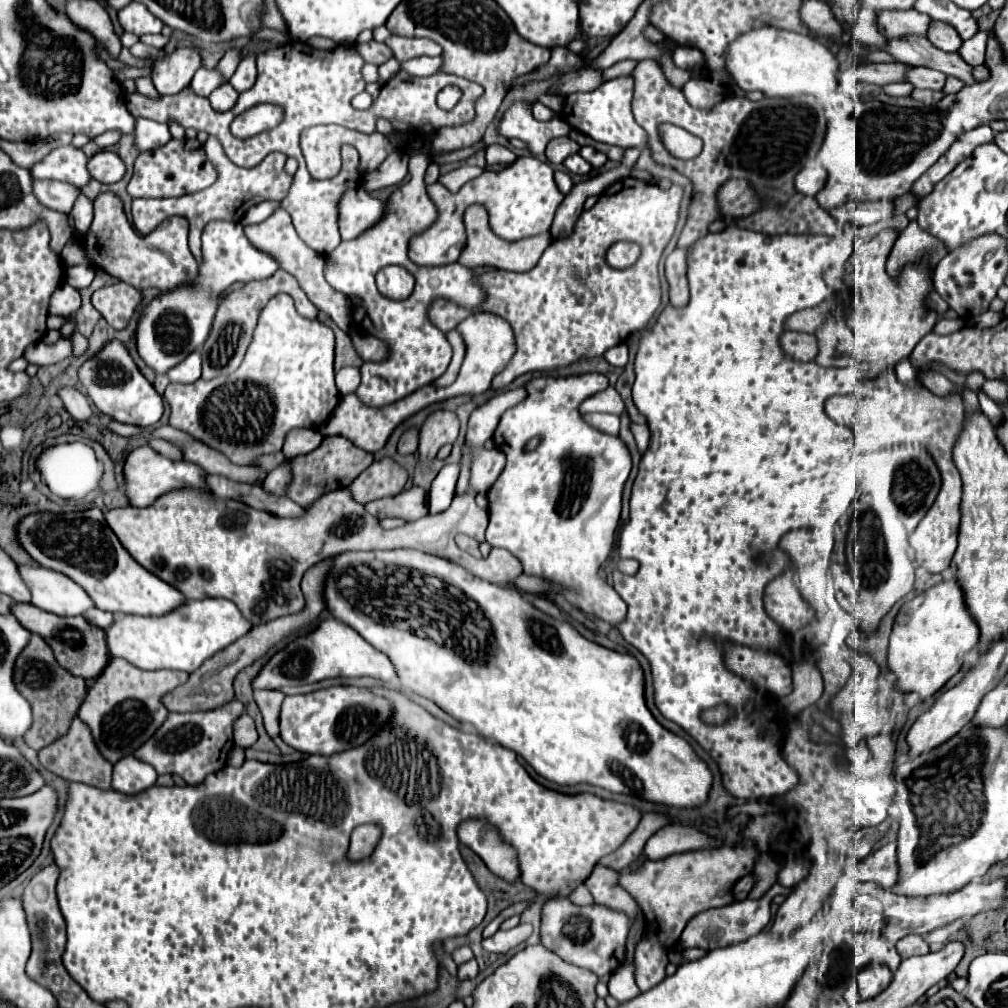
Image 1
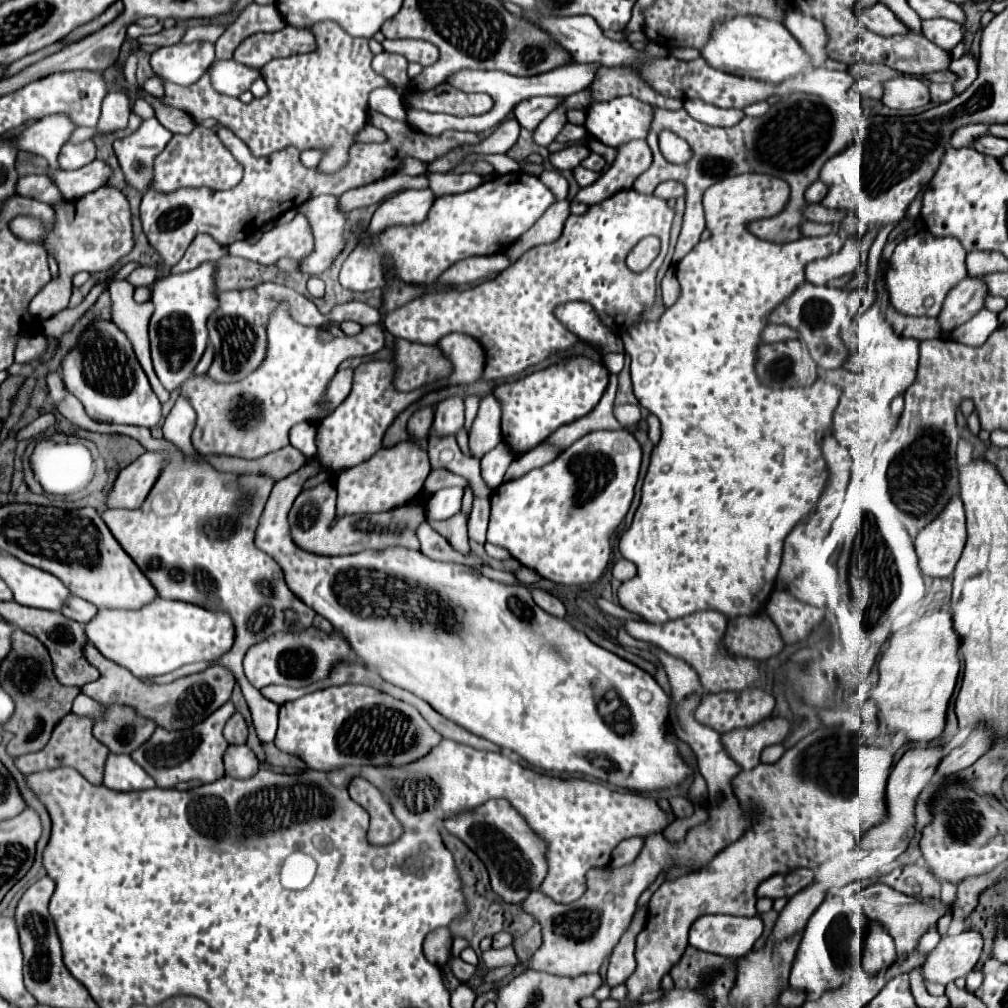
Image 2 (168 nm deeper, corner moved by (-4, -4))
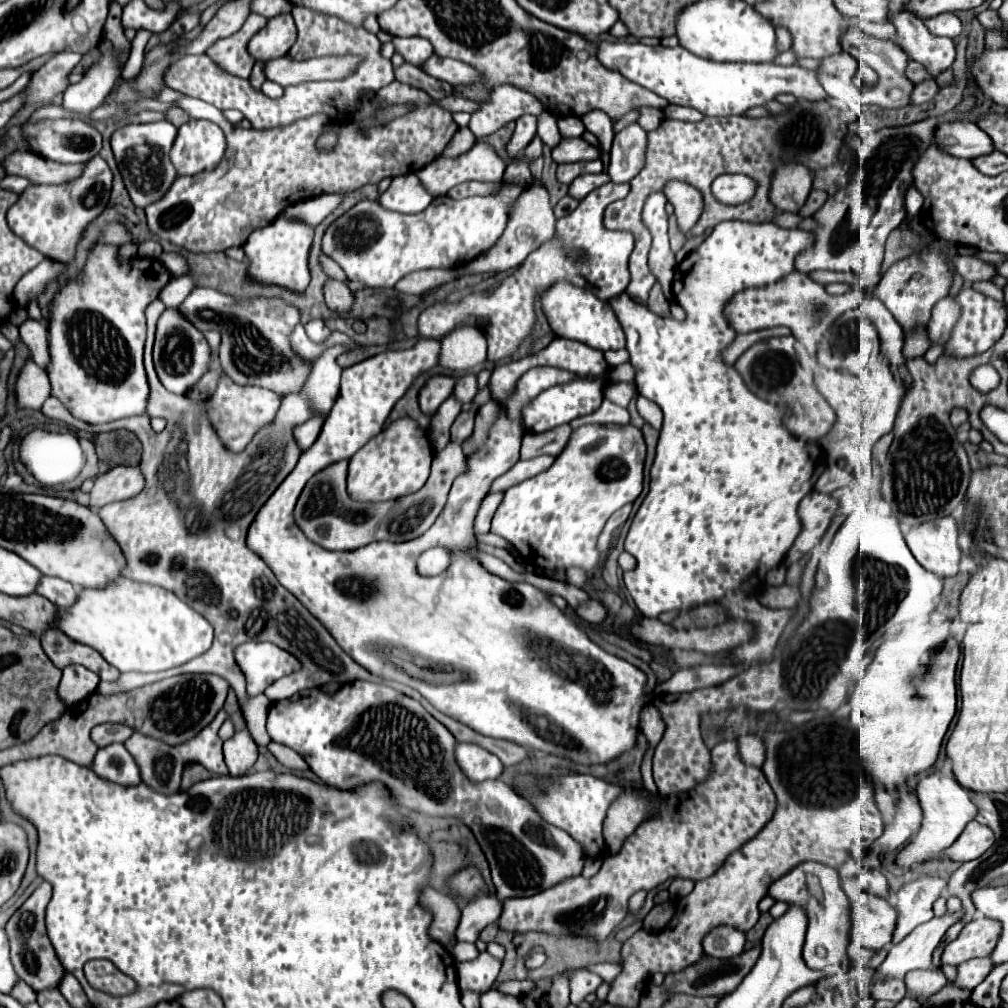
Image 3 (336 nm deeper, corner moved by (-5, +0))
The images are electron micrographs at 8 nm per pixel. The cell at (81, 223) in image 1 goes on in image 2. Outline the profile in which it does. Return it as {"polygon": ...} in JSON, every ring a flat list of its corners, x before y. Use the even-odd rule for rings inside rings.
{"polygon":[[65,113,49,115,45,121,37,121,31,127,23,129,17,135,17,147,21,151,29,151,35,155,43,155,49,161,49,167,57,167,57,153,65,141,69,141,71,133,77,129,73,119]]}

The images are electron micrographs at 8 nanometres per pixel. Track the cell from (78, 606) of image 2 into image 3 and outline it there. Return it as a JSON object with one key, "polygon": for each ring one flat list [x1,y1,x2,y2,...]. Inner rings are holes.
{"polygon":[[42,577,36,593,44,595,60,609,68,609,78,601,78,589,72,583,62,581,58,577]]}

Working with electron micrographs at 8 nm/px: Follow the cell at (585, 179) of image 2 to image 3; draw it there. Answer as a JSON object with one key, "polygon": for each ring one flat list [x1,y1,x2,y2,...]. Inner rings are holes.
{"polygon":[[584,173,582,177,576,177,572,183,570,183,570,195,576,197,576,199,582,199,586,197,592,189,600,187,608,183,608,175,606,173,594,173,594,175,588,175]]}

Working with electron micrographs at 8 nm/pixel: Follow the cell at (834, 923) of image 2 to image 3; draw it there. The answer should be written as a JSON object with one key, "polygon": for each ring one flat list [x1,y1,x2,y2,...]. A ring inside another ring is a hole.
{"polygon":[[802,863,794,867,790,873,774,881,768,889,768,895,786,901,786,903,798,903,806,909,810,925,806,933,806,943,804,943,804,963,816,971,822,971,830,965,842,965,848,967,850,959,846,953,848,941,850,941,850,901,846,893,840,887,838,873,832,867,826,867,822,863]]}

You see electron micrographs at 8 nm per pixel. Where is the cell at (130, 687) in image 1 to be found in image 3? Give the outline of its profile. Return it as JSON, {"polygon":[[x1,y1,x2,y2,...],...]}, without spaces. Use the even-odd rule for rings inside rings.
{"polygon":[[96,725,92,729,92,741,98,747,106,747,110,743,124,743,132,733,134,729,128,725]]}

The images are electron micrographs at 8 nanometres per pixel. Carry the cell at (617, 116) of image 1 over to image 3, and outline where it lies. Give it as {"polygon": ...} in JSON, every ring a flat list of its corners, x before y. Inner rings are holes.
{"polygon":[[638,107,638,125,644,129,644,131,654,131,660,121,664,119,664,113,662,109,654,109,654,107]]}

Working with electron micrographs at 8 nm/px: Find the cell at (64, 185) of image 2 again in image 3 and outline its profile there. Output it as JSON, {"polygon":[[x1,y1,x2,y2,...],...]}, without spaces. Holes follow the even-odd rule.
{"polygon":[[14,151,6,157,4,169,8,175,20,175,34,185,62,185,78,179,86,165,62,165,32,151]]}

